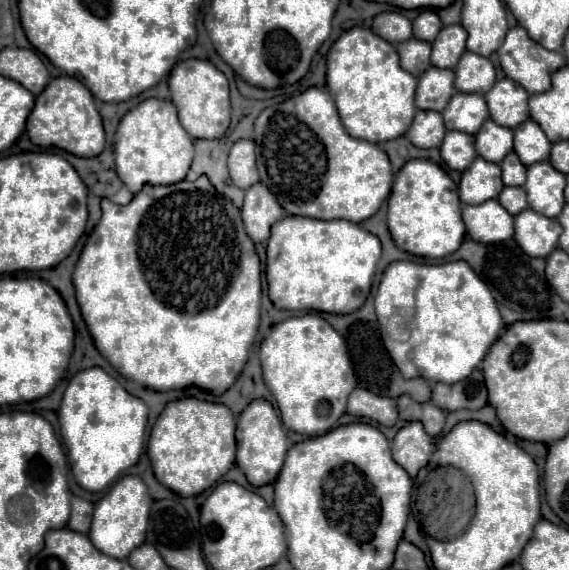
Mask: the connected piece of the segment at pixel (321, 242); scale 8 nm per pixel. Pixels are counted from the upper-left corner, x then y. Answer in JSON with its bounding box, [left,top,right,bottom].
[266,217,380,313]

